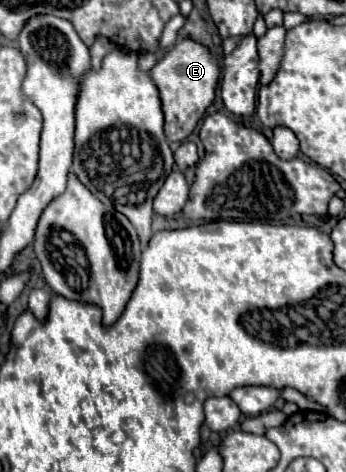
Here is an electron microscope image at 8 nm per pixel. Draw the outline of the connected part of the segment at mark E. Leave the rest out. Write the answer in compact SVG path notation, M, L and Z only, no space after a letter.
M190 38L178 42L154 64L154 68L150 70L150 78L154 80L160 92L162 112L166 118L164 132L168 140L182 142L196 128L198 120L204 116L206 108L212 104L216 96L218 76L220 76L220 68L218 62L210 56L210 50Z

